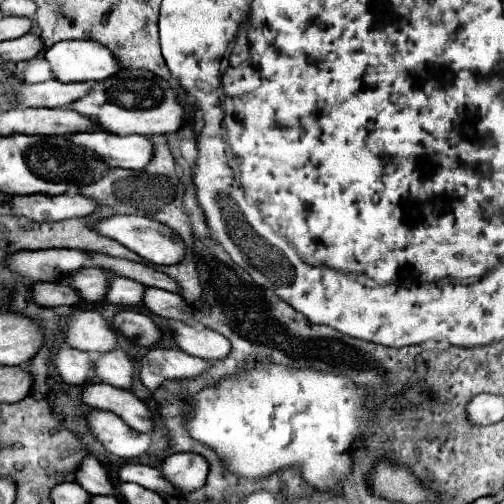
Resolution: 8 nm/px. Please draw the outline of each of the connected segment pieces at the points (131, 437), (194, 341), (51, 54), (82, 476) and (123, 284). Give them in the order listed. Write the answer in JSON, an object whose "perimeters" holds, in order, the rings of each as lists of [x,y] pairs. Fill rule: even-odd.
{"perimeters":[[[[93,410],[89,414],[87,424],[95,436],[101,440],[107,452],[119,456],[119,458],[139,458],[151,448],[151,436],[135,432],[133,428],[127,428],[127,424],[113,412],[105,410]]],[[[169,322],[169,328],[173,330],[173,338],[179,344],[179,348],[191,356],[203,358],[203,360],[223,360],[231,352],[231,344],[225,336],[211,332],[205,326],[193,326],[183,322]]],[[[65,40],[57,42],[45,52],[45,60],[61,82],[107,80],[123,70],[115,54],[93,40]],[[81,76],[81,78],[71,78]]],[[[91,454],[83,458],[83,464],[79,466],[79,472],[75,472],[73,480],[79,482],[93,496],[115,496],[117,494],[117,488],[109,476],[109,470]]],[[[115,276],[115,280],[111,280],[111,288],[109,288],[105,300],[111,304],[117,304],[117,306],[135,308],[135,306],[143,304],[143,294],[145,294],[143,284],[139,284],[135,280],[127,280],[123,276]]]]}

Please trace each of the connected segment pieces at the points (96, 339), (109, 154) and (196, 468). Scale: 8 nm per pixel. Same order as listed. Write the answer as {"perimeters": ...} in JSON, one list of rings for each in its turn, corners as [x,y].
{"perimeters":[[[[79,310],[73,314],[67,330],[67,344],[83,352],[111,352],[117,344],[117,334],[111,324],[95,310]]],[[[91,130],[71,134],[69,140],[75,144],[83,144],[83,148],[91,148],[91,152],[103,156],[103,160],[107,160],[111,168],[143,170],[155,154],[153,142],[137,134],[121,136],[105,130]]],[[[177,452],[165,458],[163,472],[183,494],[189,494],[205,486],[209,462],[193,452]]]]}

